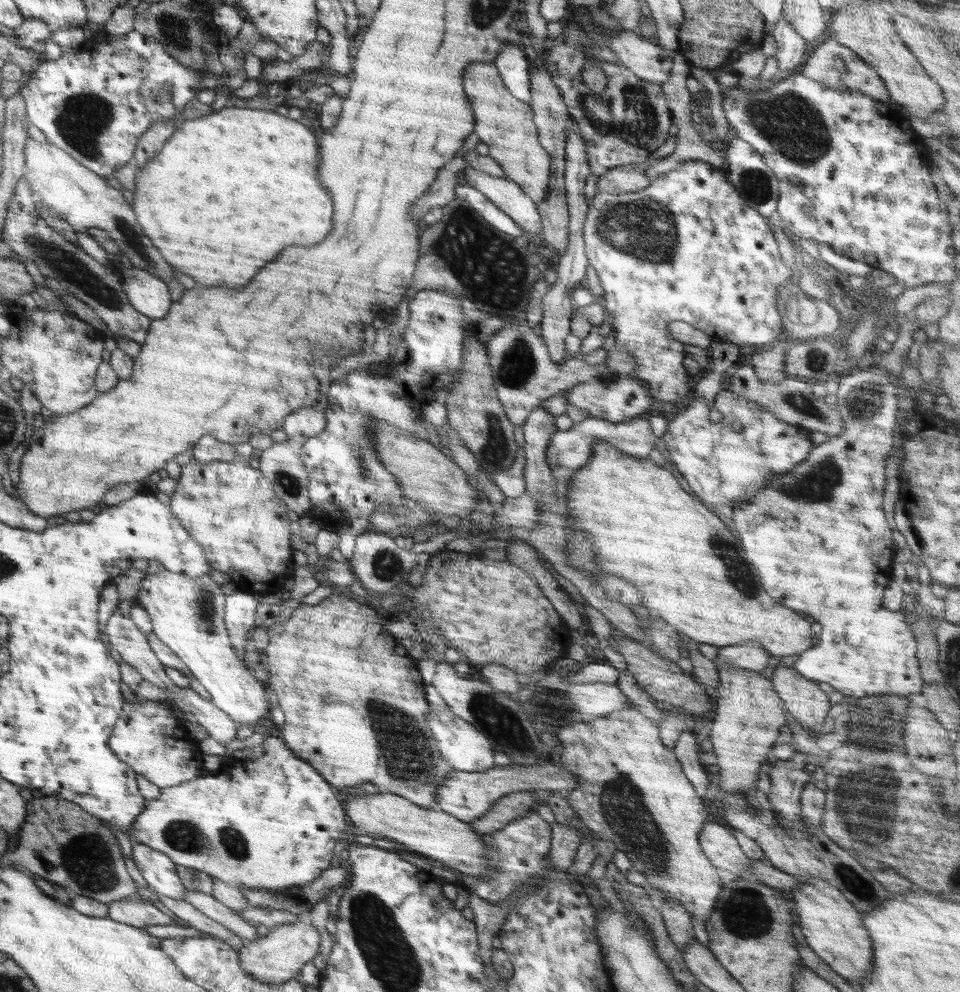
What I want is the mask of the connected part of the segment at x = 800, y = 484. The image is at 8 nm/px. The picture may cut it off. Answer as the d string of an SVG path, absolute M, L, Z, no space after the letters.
M878 364L840 376L835 395L837 409L844 421L843 431L813 446L804 462L796 464L792 472L770 477L752 498L736 505L732 513L734 528L740 532L746 558L758 568L764 590L774 598L774 602L786 608L804 608L796 612L808 612L822 625L817 642L810 650L798 655L793 667L808 680L827 682L845 697L909 696L920 694L924 685L910 620L900 611L890 611L882 606L884 591L892 583L890 562L896 554L882 496L884 461L894 450L901 421L895 395L898 386L896 378Z

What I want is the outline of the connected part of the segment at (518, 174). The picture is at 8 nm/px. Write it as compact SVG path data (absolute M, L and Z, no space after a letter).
M472 63L463 74L463 88L475 119L474 132L480 136L482 141L490 148L489 155L503 168L506 179L520 186L522 192L529 196L534 202L540 202L548 191L550 182L550 155L539 141L539 132L533 120L533 112L530 105L520 102L504 86L494 63Z

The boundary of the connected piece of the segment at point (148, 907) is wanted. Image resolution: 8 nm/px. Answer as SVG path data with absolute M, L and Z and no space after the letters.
M122 899L109 903L108 908L108 918L136 928L142 929L156 924L170 925L175 923L174 918L166 916L158 907L154 907L148 901Z

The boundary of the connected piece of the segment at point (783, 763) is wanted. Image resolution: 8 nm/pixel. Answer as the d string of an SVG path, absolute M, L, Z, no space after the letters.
M798 752L788 760L772 759L766 766L771 780L767 798L779 812L781 823L788 828L798 827L802 791L806 783L812 780L805 769L811 760Z

